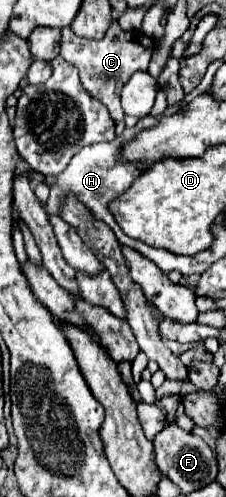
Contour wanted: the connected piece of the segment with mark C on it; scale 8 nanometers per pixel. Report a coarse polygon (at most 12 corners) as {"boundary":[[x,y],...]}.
{"boundary":[[115,20],[103,40],[61,30],[59,54],[81,84],[123,120],[131,74],[147,70],[155,40]]}

